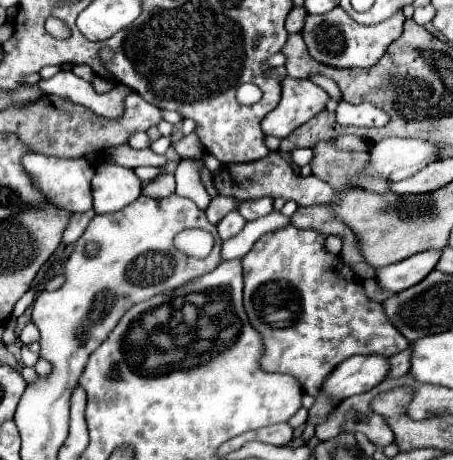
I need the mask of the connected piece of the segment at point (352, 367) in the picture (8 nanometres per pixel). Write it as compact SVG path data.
M352 356L338 364L322 384L328 400L342 402L354 394L364 394L378 386L388 372L386 356Z

